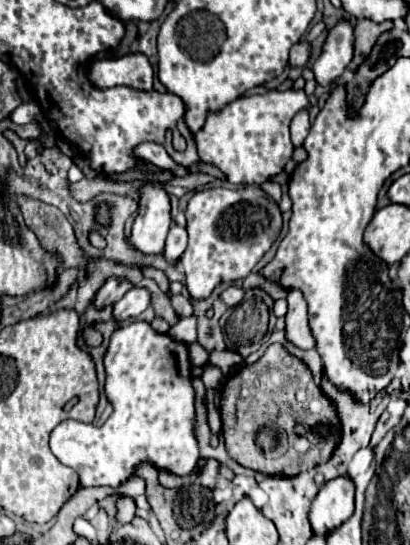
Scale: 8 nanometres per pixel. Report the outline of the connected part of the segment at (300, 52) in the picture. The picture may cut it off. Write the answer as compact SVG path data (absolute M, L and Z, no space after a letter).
M299 41L291 47L291 53L289 53L289 67L305 67L305 63L309 61L311 57L311 43L309 41Z

